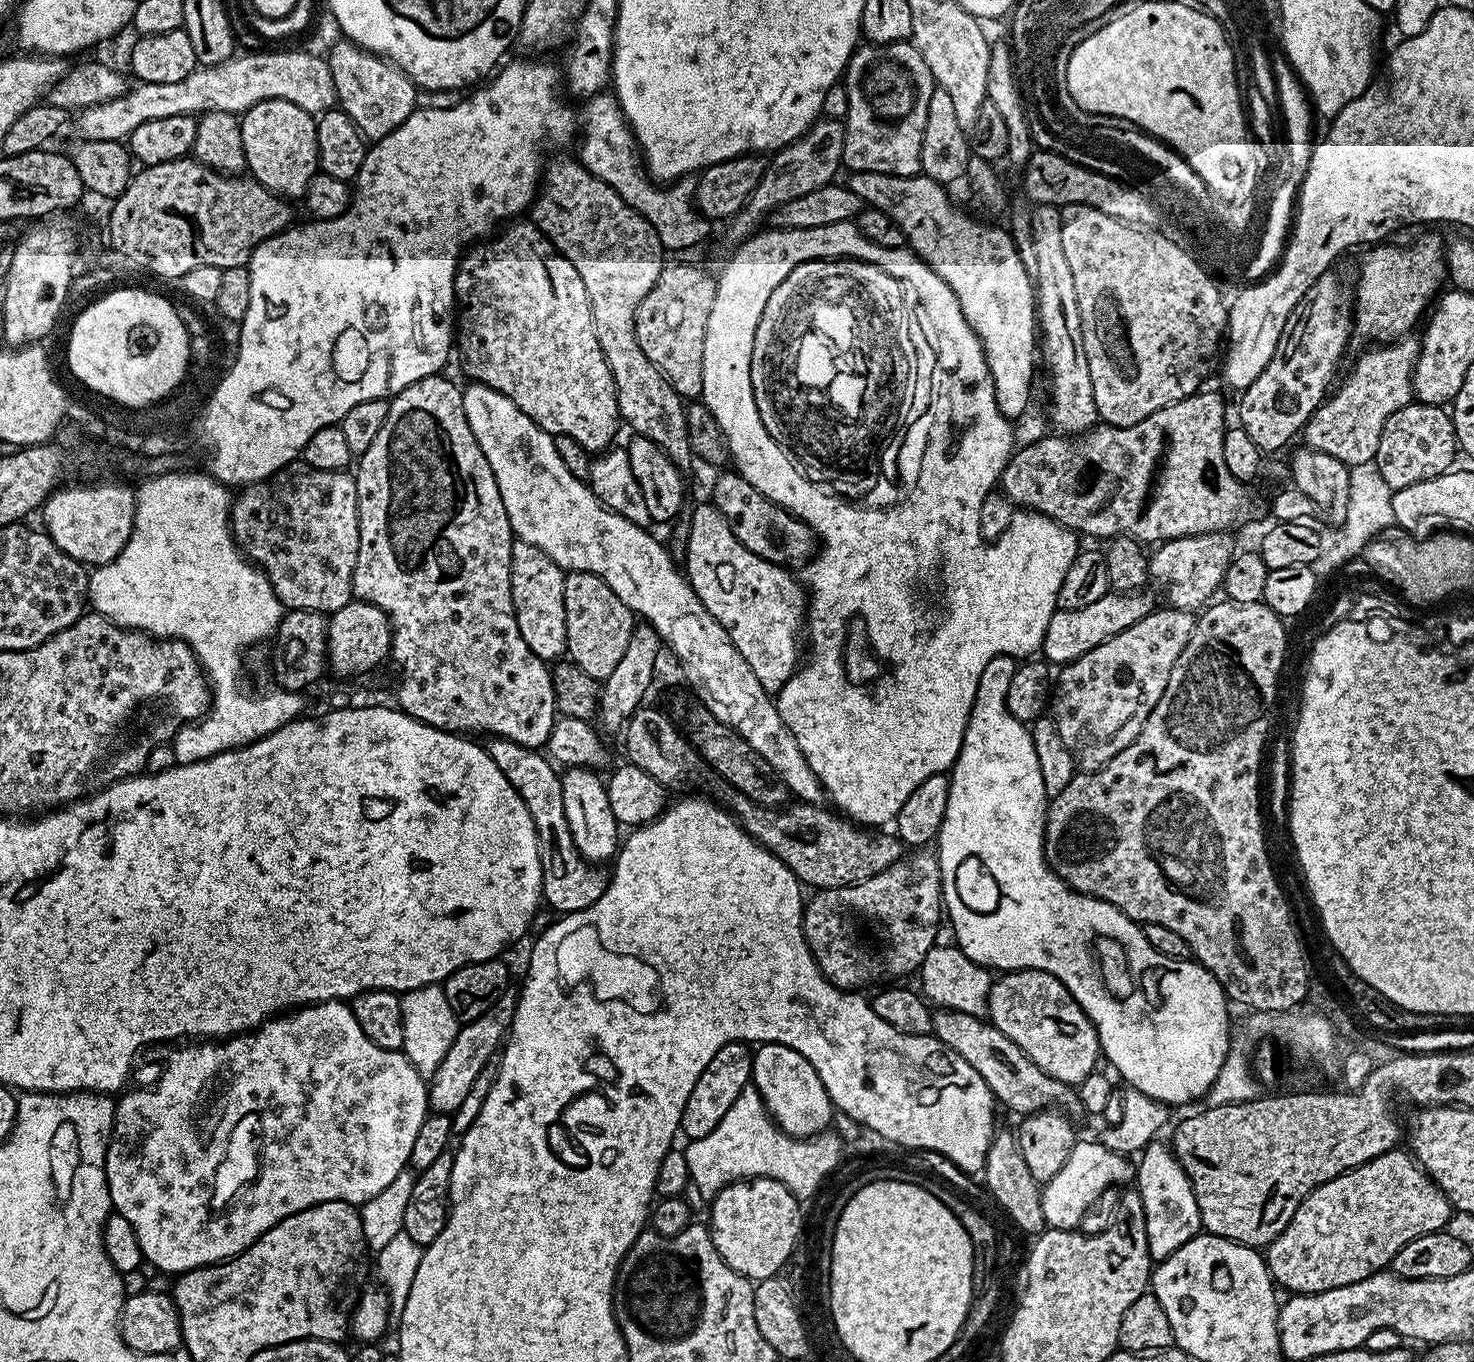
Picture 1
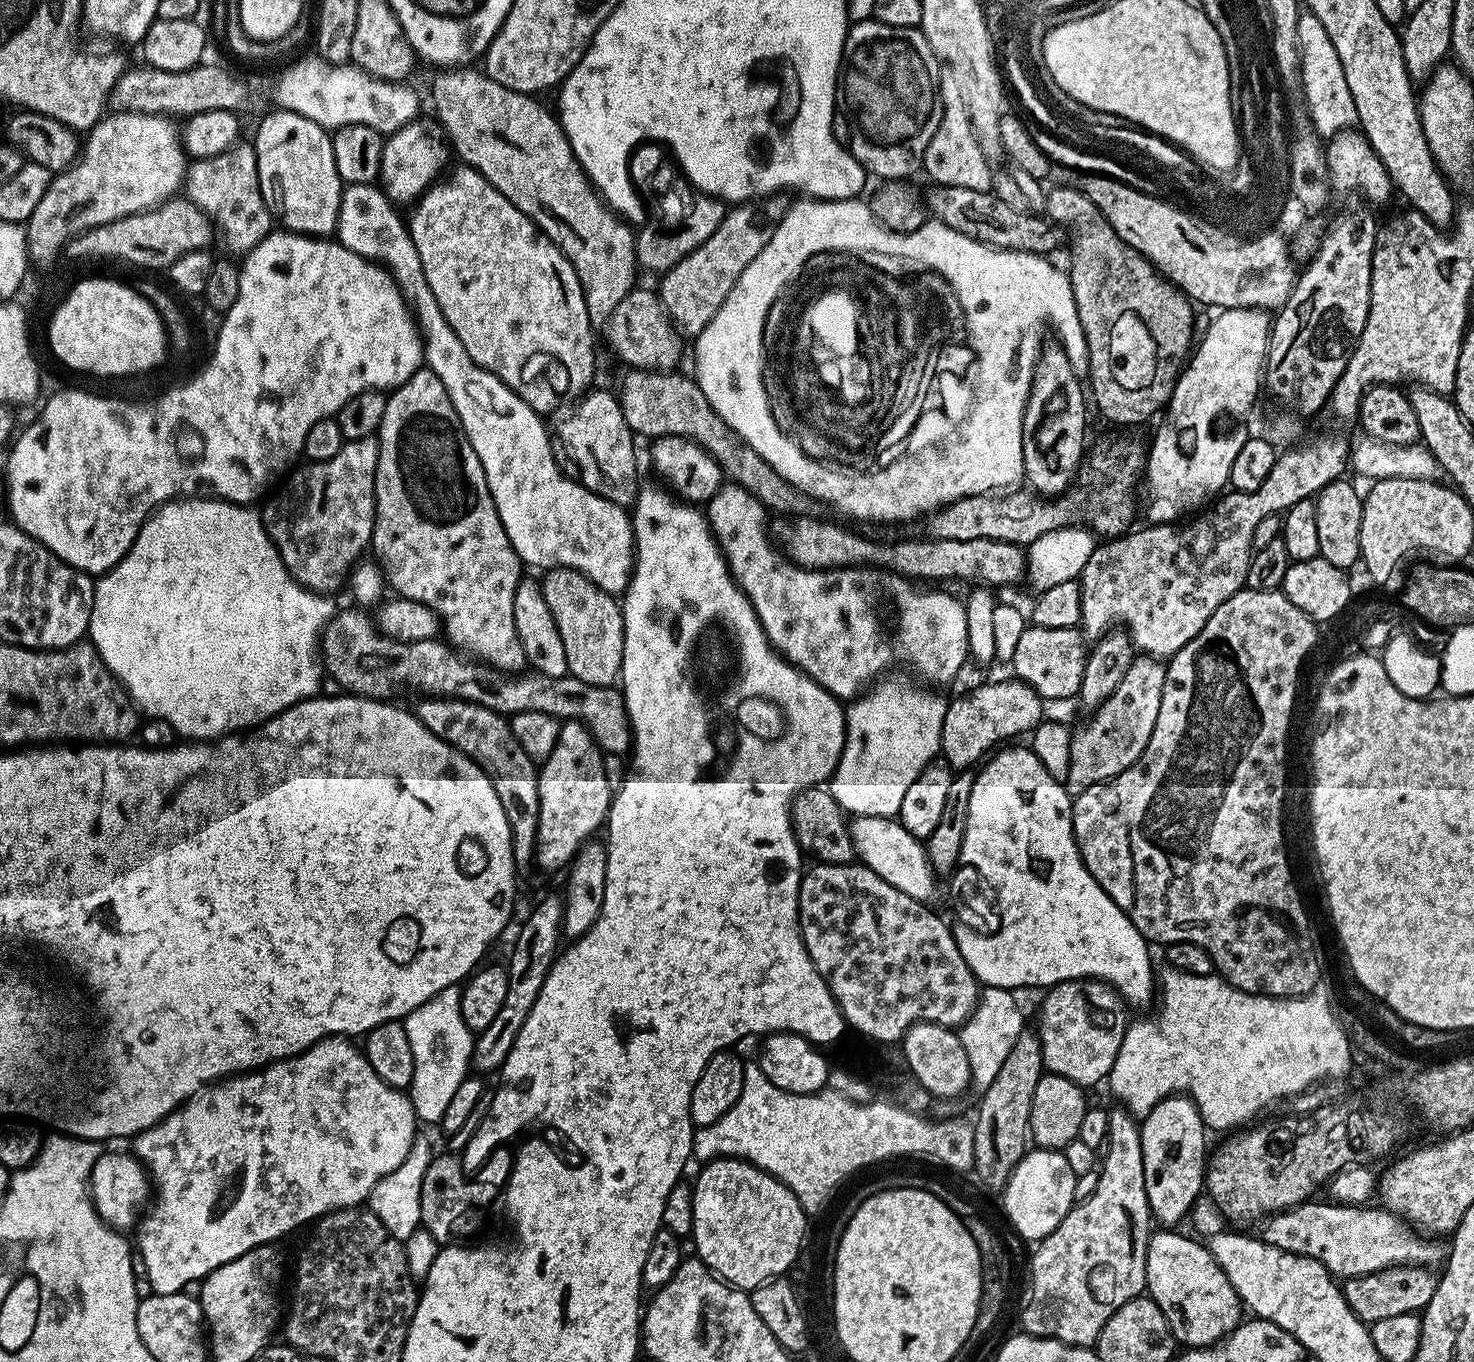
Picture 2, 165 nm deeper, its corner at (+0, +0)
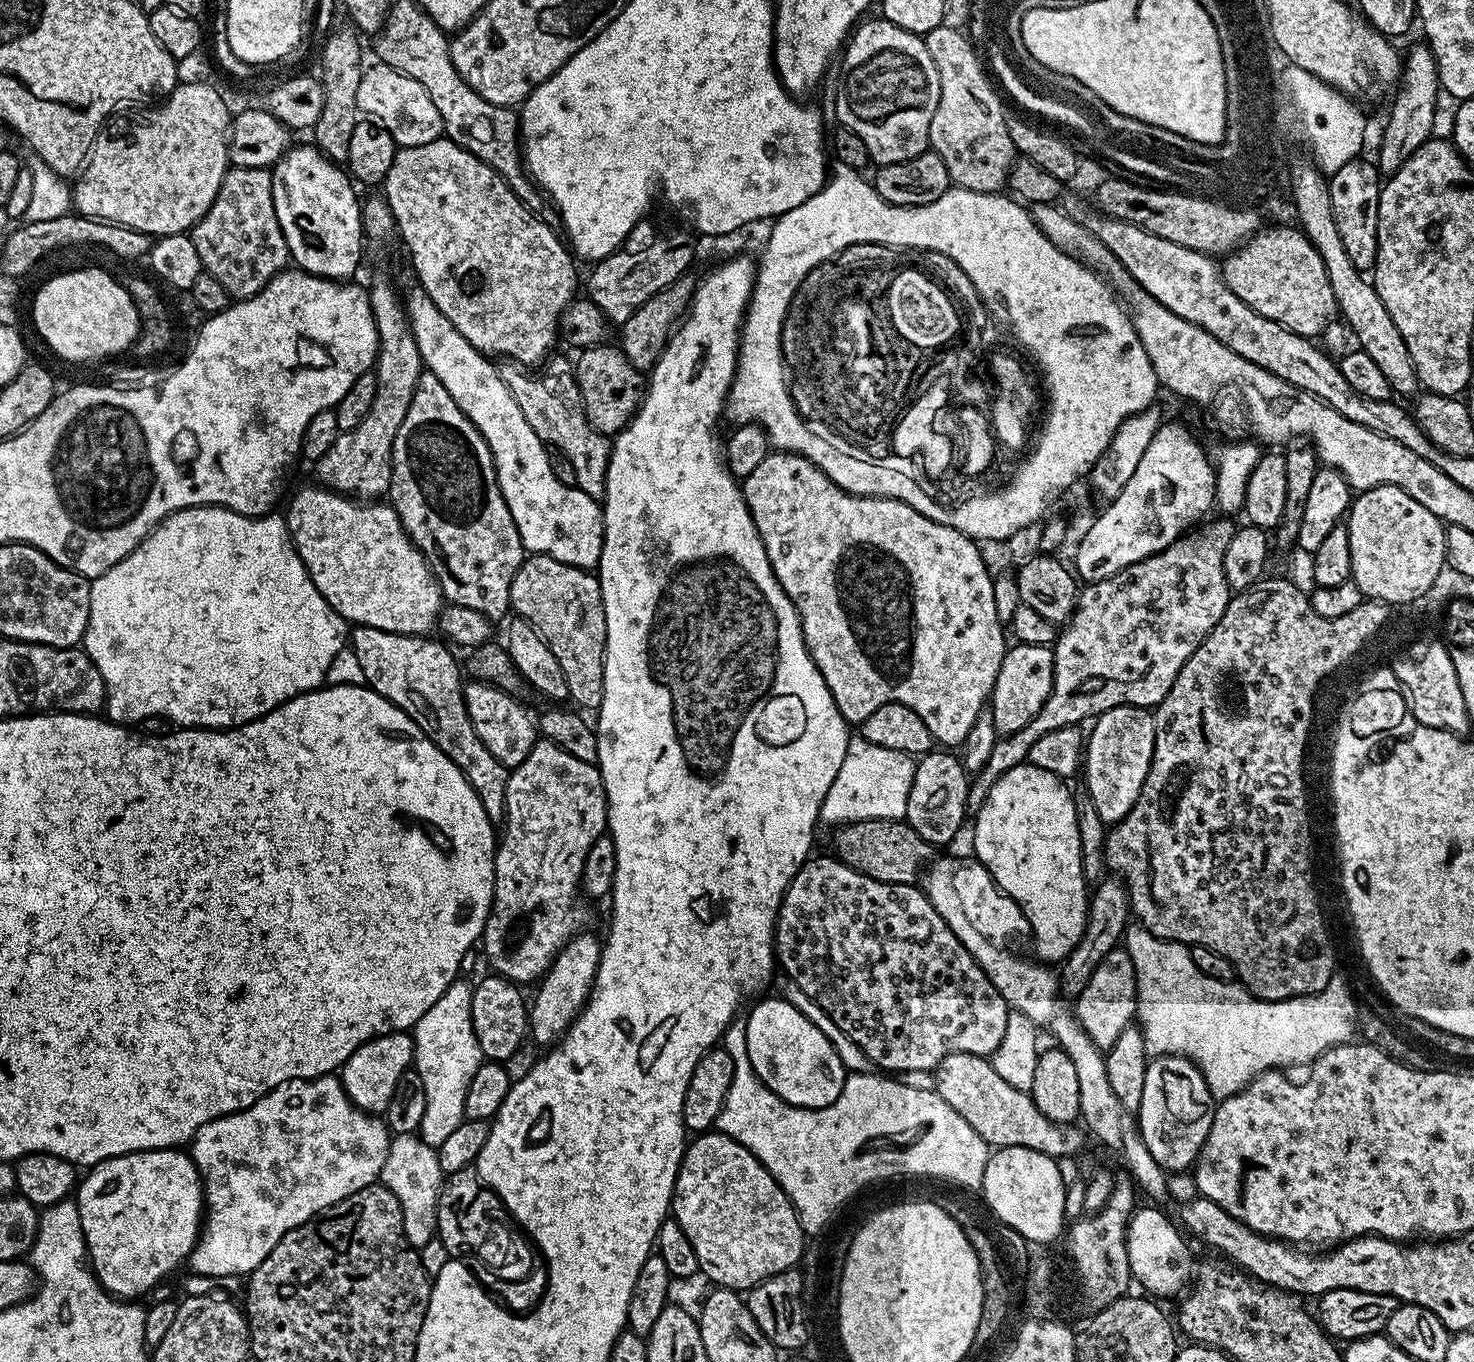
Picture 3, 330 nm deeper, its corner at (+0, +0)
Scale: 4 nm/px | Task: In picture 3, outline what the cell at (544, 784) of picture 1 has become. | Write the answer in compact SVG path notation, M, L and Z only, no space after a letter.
M361 624L351 629L350 648L356 651L363 683L403 712L420 729L421 736L436 745L437 752L466 777L492 825L503 825L509 769L486 750L482 738L478 738L478 730L474 730L474 722L470 722L464 701L465 681L460 680L453 649L447 643L439 644L432 639L431 635L407 636Z

